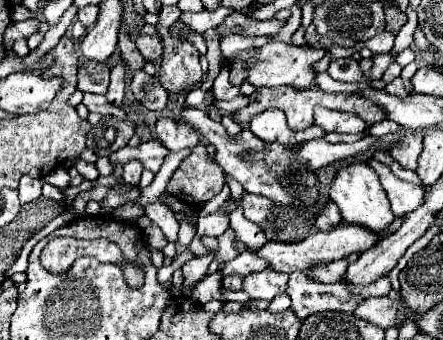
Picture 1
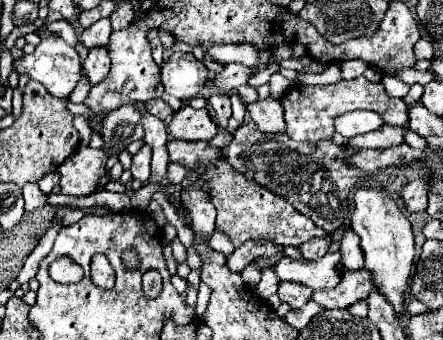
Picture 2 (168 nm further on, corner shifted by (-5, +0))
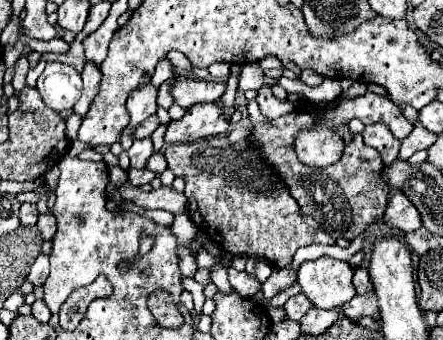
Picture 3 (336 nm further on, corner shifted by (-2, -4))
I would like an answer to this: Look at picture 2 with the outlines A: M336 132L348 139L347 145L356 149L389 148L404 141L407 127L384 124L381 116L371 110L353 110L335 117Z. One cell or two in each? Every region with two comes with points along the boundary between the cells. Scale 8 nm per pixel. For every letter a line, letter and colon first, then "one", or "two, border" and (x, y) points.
A: two, border (384, 124), (376, 129), (348, 139)

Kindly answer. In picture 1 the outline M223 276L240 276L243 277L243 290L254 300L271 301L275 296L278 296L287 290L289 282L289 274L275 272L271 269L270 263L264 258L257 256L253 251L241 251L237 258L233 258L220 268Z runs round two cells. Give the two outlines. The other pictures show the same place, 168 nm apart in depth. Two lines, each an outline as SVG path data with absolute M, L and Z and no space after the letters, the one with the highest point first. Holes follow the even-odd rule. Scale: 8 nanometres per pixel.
M249 250L241 251L237 258L225 262L220 271L223 273L223 276L245 277L246 275L262 272L266 269L271 269L270 263Z
M266 269L243 277L243 290L254 300L271 301L287 290L289 274Z

